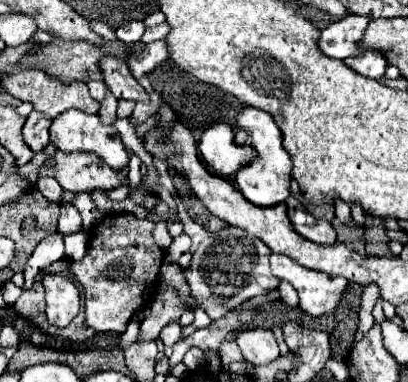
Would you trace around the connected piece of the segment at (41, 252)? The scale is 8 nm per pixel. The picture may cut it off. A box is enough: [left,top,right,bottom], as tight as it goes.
[22,233,64,289]

